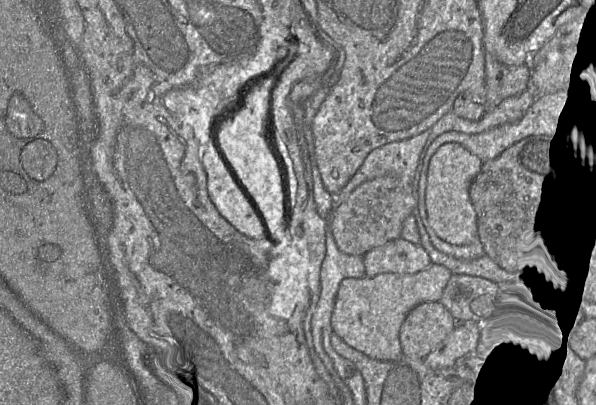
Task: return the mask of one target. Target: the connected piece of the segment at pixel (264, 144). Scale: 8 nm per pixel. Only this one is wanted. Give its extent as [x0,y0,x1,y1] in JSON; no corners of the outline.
[218,78,289,243]

